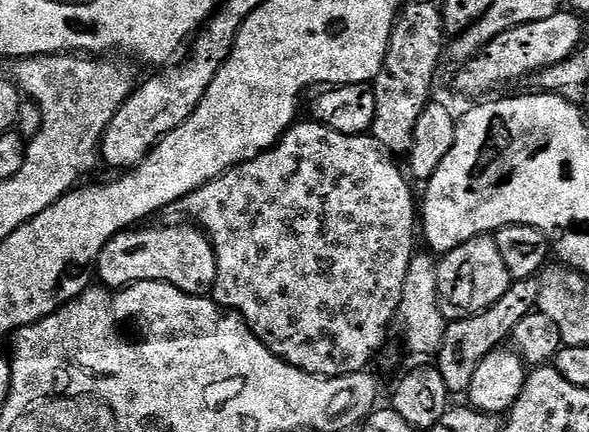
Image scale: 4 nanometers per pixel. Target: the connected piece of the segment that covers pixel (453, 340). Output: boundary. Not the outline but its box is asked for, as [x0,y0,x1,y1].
[438,279,540,396]

